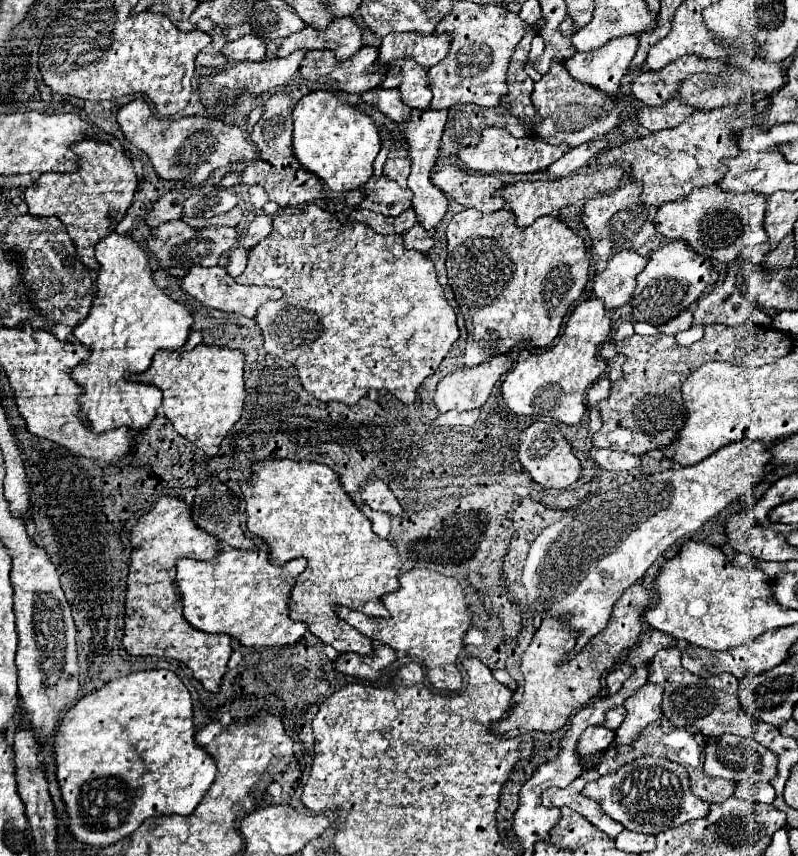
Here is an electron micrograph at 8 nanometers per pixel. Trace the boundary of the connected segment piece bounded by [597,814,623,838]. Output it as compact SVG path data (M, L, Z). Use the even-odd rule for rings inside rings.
M603 814L603 826L597 826L601 832L607 832L611 838L615 838L619 832L623 832L623 824L615 822L613 818L609 818L607 814Z

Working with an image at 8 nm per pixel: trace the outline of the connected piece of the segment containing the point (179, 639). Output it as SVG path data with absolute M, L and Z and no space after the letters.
M161 496L155 508L139 518L131 528L133 544L127 596L125 596L125 630L123 646L131 656L159 656L185 662L205 690L219 690L227 660L231 656L231 638L227 634L203 634L189 626L181 614L181 598L175 586L175 564L181 558L209 560L219 550L219 540L199 530L189 514L189 508L171 496Z

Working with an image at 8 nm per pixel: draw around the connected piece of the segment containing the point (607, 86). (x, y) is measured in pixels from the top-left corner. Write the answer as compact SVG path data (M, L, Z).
M623 36L609 42L597 52L577 52L565 62L569 74L583 84L589 84L611 98L619 94L621 78L627 74L629 64L639 48L639 36Z

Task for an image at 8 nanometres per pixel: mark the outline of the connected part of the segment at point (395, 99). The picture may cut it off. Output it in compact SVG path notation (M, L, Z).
M373 88L369 92L365 92L361 96L361 104L373 106L379 112L383 112L389 120L393 122L403 122L409 120L409 112L407 106L403 106L403 102L399 100L399 90L383 90L383 88Z

